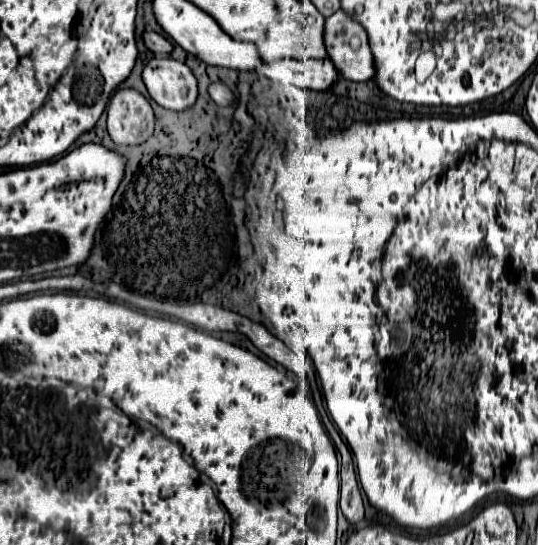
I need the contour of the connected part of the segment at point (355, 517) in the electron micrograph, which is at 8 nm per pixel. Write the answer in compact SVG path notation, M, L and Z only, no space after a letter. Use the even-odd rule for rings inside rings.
M326 429L326 431L330 433L336 449L340 451L340 477L342 477L340 509L350 523L358 523L364 519L364 505L362 505L362 493L358 487L354 463L352 463L352 453L336 429Z

